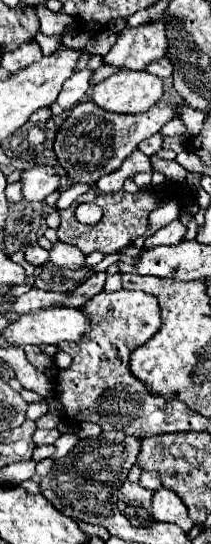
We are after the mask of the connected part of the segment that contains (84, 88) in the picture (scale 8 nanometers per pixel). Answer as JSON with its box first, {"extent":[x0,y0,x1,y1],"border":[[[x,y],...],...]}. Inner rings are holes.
{"extent":[49,69,91,115],"border":[[[81,69],[75,71],[67,83],[63,83],[63,89],[57,97],[57,101],[49,107],[51,115],[61,115],[65,109],[75,107],[79,101],[83,101],[83,97],[89,91],[89,79],[91,79],[91,71],[89,69]]]}

